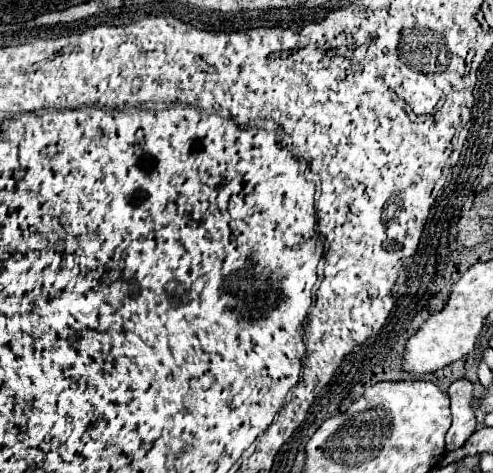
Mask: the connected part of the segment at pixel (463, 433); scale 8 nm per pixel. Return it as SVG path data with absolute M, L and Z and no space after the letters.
M456 379L448 395L452 399L452 427L446 433L446 451L460 449L466 439L476 431L476 409L474 409L474 383L468 379Z

